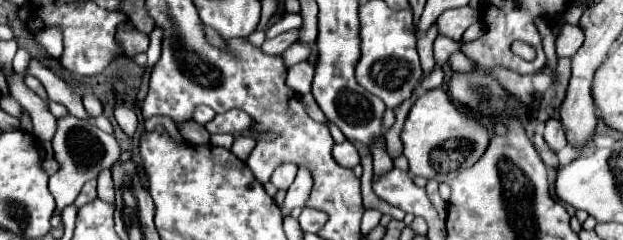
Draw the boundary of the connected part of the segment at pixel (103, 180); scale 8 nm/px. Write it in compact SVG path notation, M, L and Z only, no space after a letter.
M104 169L98 175L98 197L104 201L114 201L114 195L110 193L110 169Z

